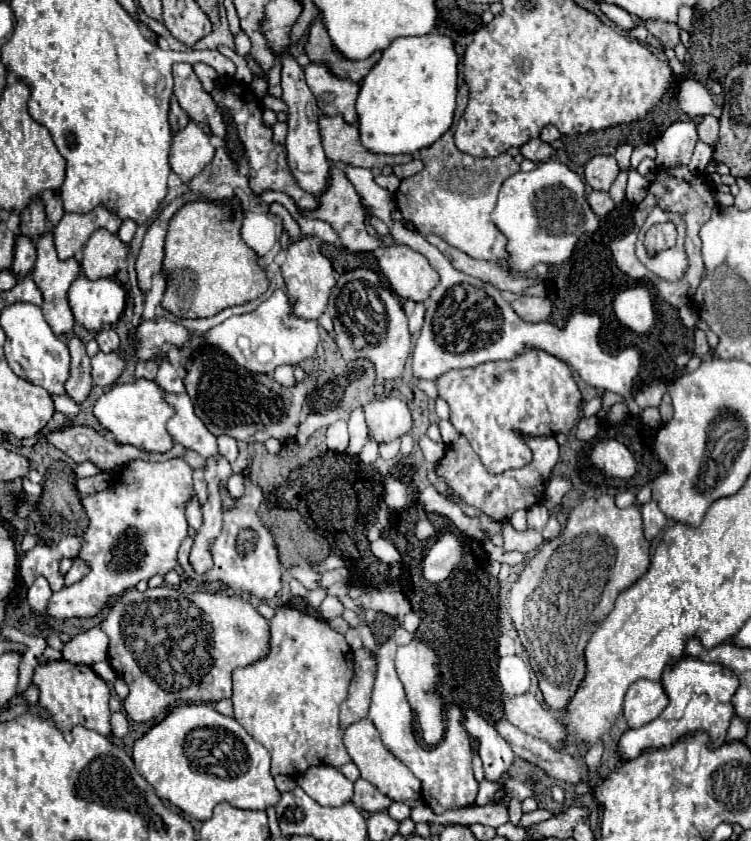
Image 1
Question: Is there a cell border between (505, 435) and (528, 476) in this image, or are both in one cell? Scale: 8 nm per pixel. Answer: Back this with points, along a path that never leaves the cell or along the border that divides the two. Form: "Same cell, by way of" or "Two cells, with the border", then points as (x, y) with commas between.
Two cells, with the border (495, 474), (501, 474), (506, 470), (523, 468), (526, 464), (530, 464), (533, 454), (524, 438), (526, 436), (538, 437)

